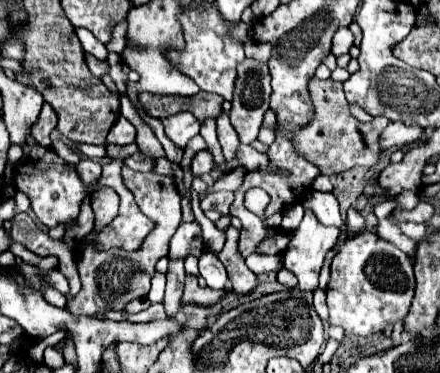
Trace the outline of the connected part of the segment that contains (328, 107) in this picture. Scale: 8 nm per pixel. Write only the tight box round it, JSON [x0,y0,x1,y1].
[288,77,390,175]

